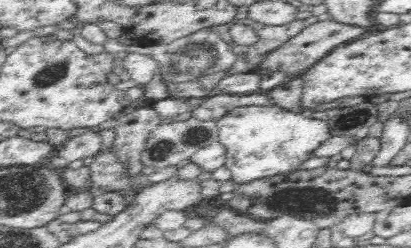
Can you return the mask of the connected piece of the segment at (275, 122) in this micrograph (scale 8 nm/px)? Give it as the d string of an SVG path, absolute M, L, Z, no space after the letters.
M239 106L219 121L218 142L225 147L226 163L235 184L261 180L296 171L323 142L332 138L328 121L315 120L301 112L285 111L277 106Z

